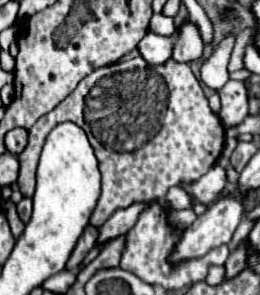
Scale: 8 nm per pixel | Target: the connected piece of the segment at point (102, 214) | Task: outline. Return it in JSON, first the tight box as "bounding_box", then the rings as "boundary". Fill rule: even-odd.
{"bounding_box":[18,56,226,226],"boundary":[[[140,56],[122,62],[122,64],[110,64],[104,68],[98,68],[90,72],[78,86],[76,90],[56,106],[50,114],[42,116],[30,130],[28,130],[28,146],[24,152],[18,156],[20,160],[20,176],[18,176],[18,186],[24,198],[34,196],[34,186],[36,186],[36,166],[40,158],[42,144],[48,136],[48,132],[60,124],[60,122],[74,122],[78,124],[98,158],[98,168],[102,174],[102,194],[98,198],[98,204],[90,216],[92,226],[102,226],[116,210],[128,208],[136,202],[152,202],[152,200],[164,200],[166,192],[172,186],[180,186],[182,182],[196,182],[200,176],[204,176],[220,158],[222,148],[224,148],[224,134],[226,128],[218,114],[214,114],[208,106],[208,100],[202,92],[200,82],[192,74],[190,66],[178,64],[172,58],[160,66],[148,66]]]}

